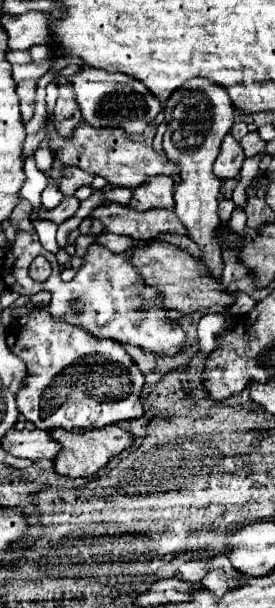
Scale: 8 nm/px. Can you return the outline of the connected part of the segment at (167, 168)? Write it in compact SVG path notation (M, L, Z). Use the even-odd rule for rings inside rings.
M49 121L47 137L51 141L51 151L57 153L57 159L63 165L75 165L91 175L101 175L115 187L137 189L151 175L179 177L179 167L173 161L169 161L165 153L157 153L153 149L153 137L155 137L153 123L139 135L123 135L123 137L117 135L117 129L93 129L91 125L83 125L81 129L79 123L79 127L73 133L73 139L61 141L61 137L57 137L57 131L53 129L53 121Z

